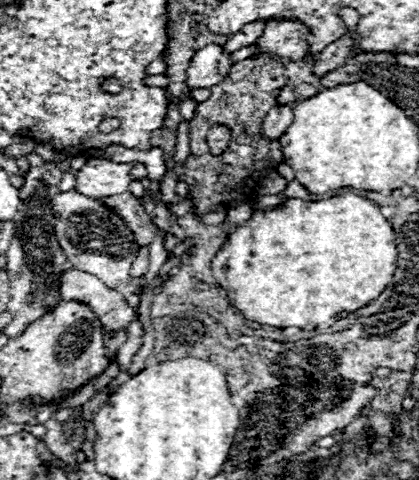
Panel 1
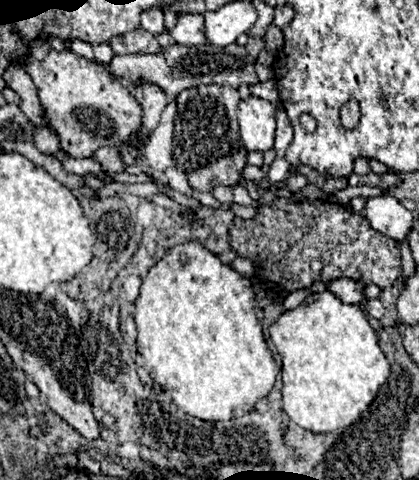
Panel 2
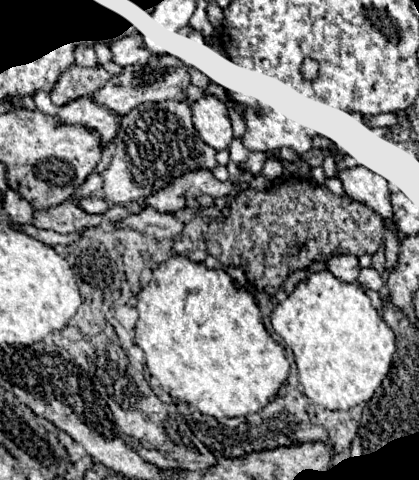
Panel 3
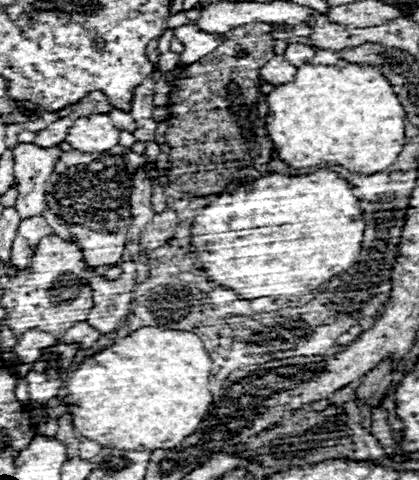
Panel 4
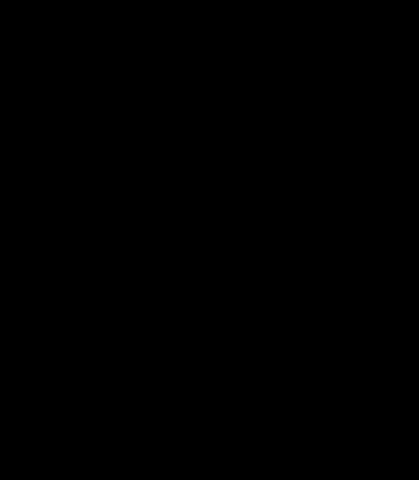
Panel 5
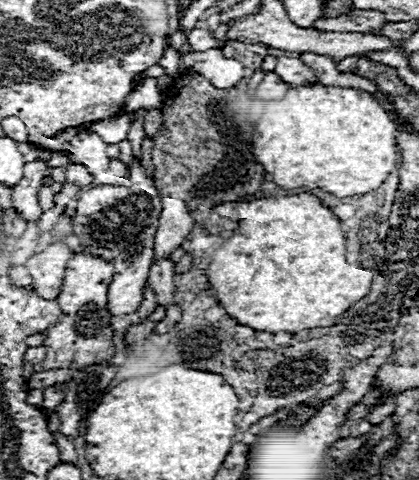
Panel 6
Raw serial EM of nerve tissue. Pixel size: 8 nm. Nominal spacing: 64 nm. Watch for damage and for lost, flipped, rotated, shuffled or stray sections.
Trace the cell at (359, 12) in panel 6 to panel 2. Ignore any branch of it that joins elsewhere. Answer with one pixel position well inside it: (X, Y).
(416, 342)

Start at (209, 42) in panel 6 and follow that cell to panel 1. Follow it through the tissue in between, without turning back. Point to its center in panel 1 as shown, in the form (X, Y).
(210, 66)

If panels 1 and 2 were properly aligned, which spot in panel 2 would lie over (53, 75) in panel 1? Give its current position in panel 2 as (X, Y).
(349, 60)

